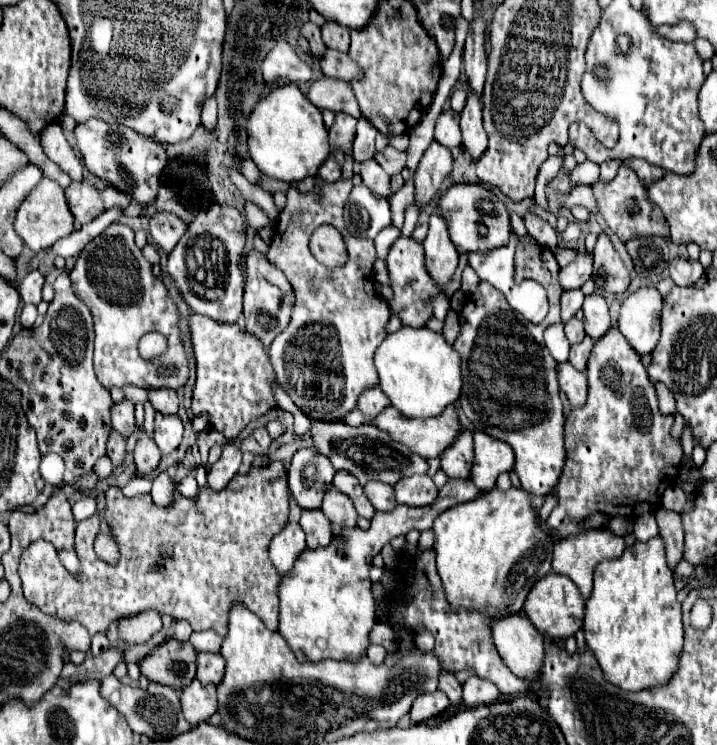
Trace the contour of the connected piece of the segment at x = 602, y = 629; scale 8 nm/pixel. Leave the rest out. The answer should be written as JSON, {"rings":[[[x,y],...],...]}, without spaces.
{"rings":[[[660,536],[648,542],[636,542],[634,546],[626,548],[620,558],[598,564],[594,574],[594,590],[586,602],[584,636],[586,646],[594,654],[604,678],[622,690],[650,690],[656,686],[666,686],[668,680],[672,680],[684,646],[684,628],[672,570],[666,564],[664,542]]]}

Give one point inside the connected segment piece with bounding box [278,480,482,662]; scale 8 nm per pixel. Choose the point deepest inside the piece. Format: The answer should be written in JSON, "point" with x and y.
{"point":[327,610]}

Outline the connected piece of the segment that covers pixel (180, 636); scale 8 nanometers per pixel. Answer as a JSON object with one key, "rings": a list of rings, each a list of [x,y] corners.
{"rings":[[[174,622],[174,630],[172,630],[172,638],[174,640],[186,642],[190,638],[190,634],[192,634],[190,624],[186,624],[186,622]]]}

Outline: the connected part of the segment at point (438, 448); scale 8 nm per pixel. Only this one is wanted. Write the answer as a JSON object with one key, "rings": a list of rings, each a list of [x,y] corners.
{"rings":[[[450,404],[440,416],[428,418],[428,420],[412,420],[412,418],[406,418],[402,412],[398,412],[396,408],[388,406],[382,414],[376,416],[376,426],[382,428],[382,430],[386,430],[396,442],[406,444],[412,452],[420,454],[422,458],[438,458],[448,446],[452,446],[452,442],[456,440],[456,436],[462,430],[460,420],[458,420],[458,412],[456,412],[456,406],[454,404]]]}

